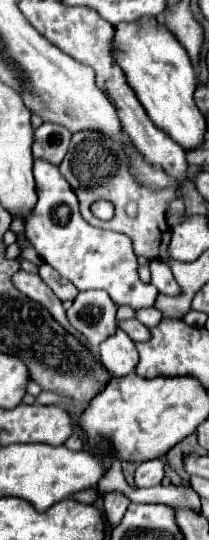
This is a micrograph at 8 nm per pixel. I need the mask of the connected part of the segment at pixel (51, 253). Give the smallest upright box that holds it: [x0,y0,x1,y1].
[25,159,159,309]

